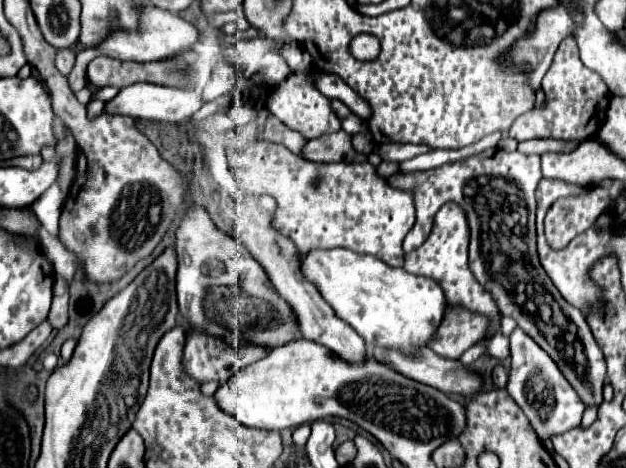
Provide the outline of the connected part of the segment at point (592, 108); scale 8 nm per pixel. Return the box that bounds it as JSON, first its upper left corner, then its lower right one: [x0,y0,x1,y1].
[507,38,609,142]

